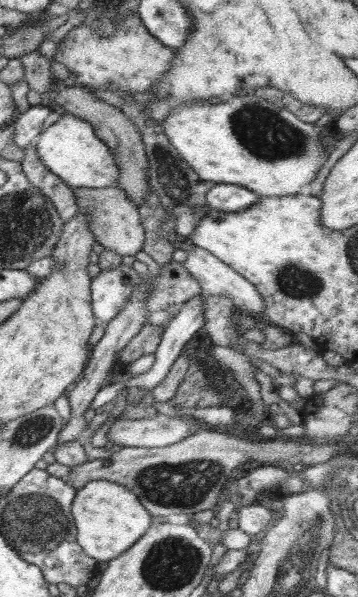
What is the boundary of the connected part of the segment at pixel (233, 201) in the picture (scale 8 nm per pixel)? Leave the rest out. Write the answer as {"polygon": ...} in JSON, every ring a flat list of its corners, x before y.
{"polygon":[[218,183,206,193,208,207,228,213,247,210,258,197,252,190,236,184]]}

